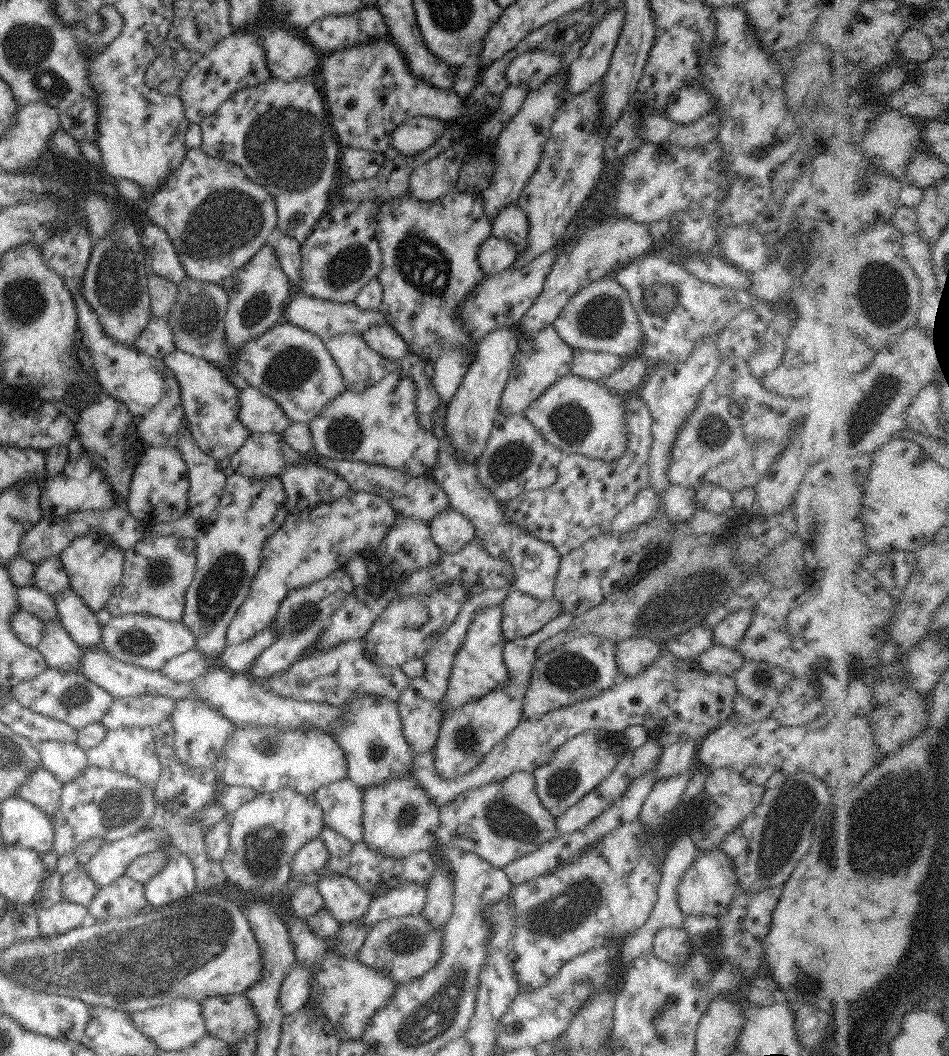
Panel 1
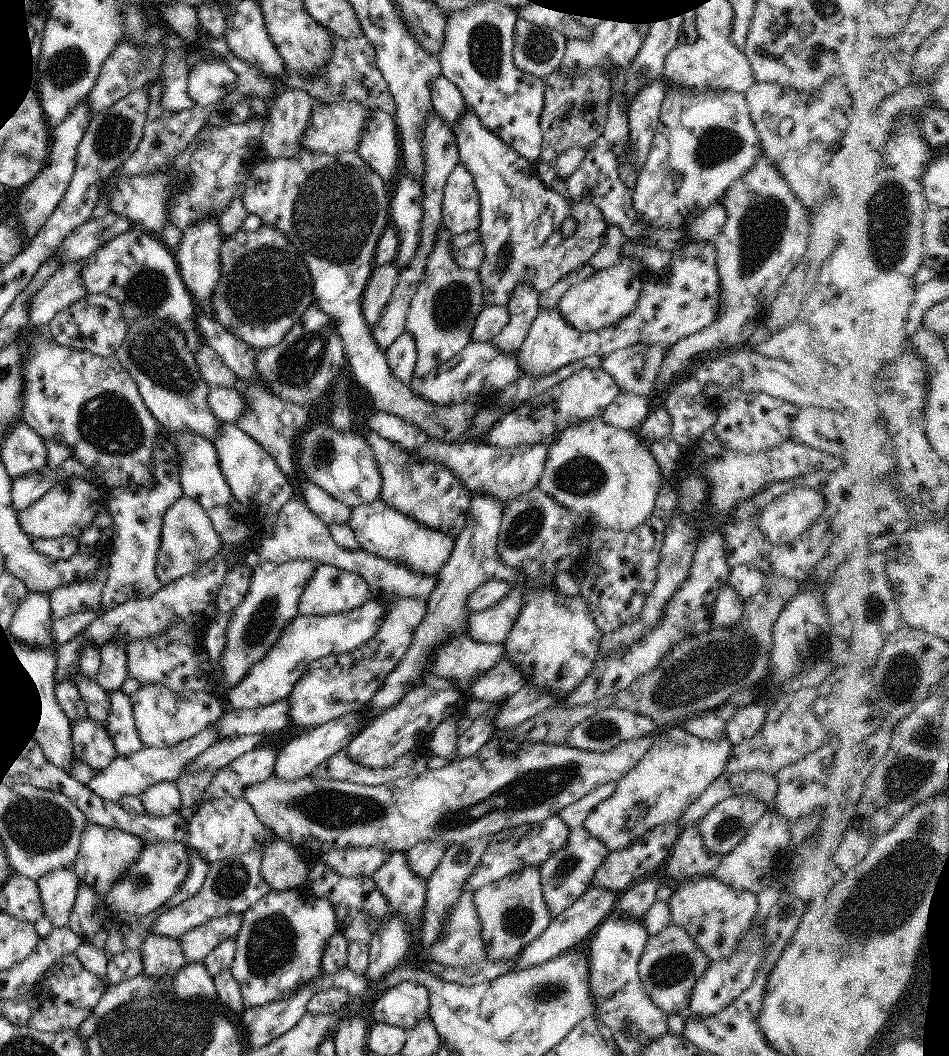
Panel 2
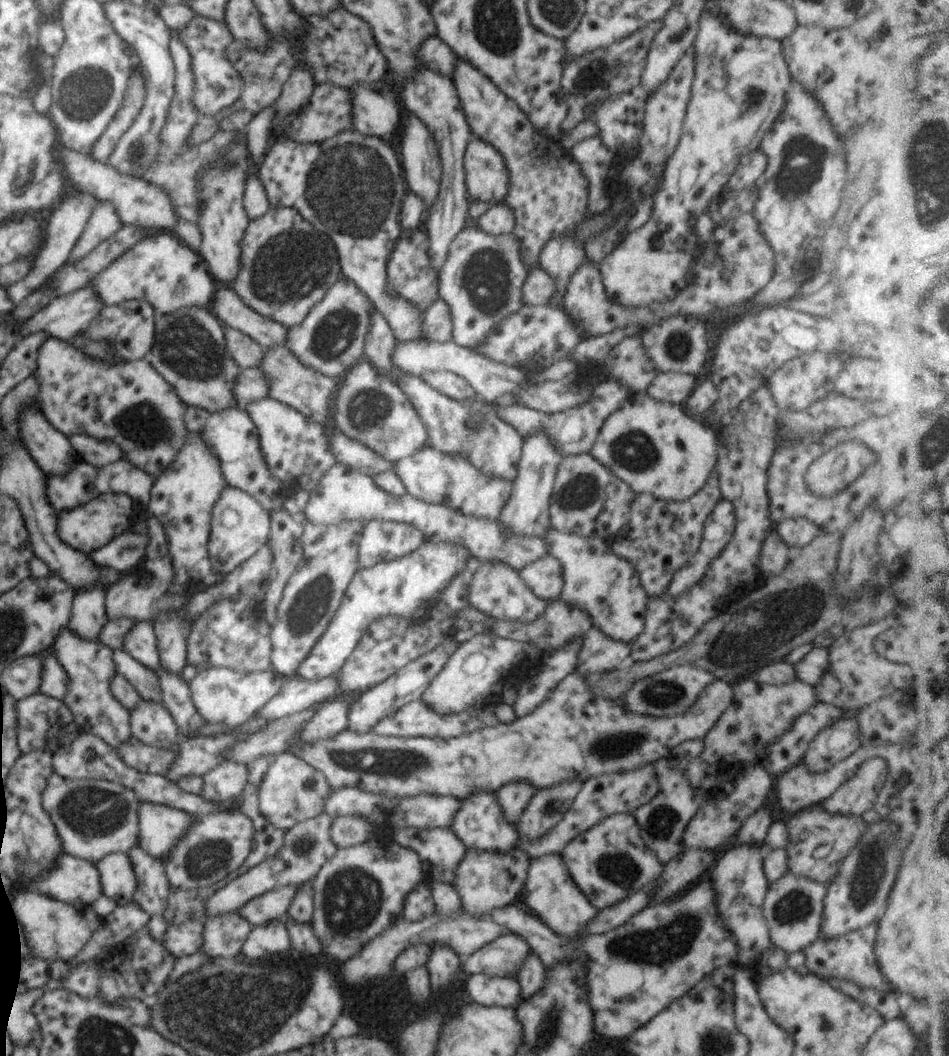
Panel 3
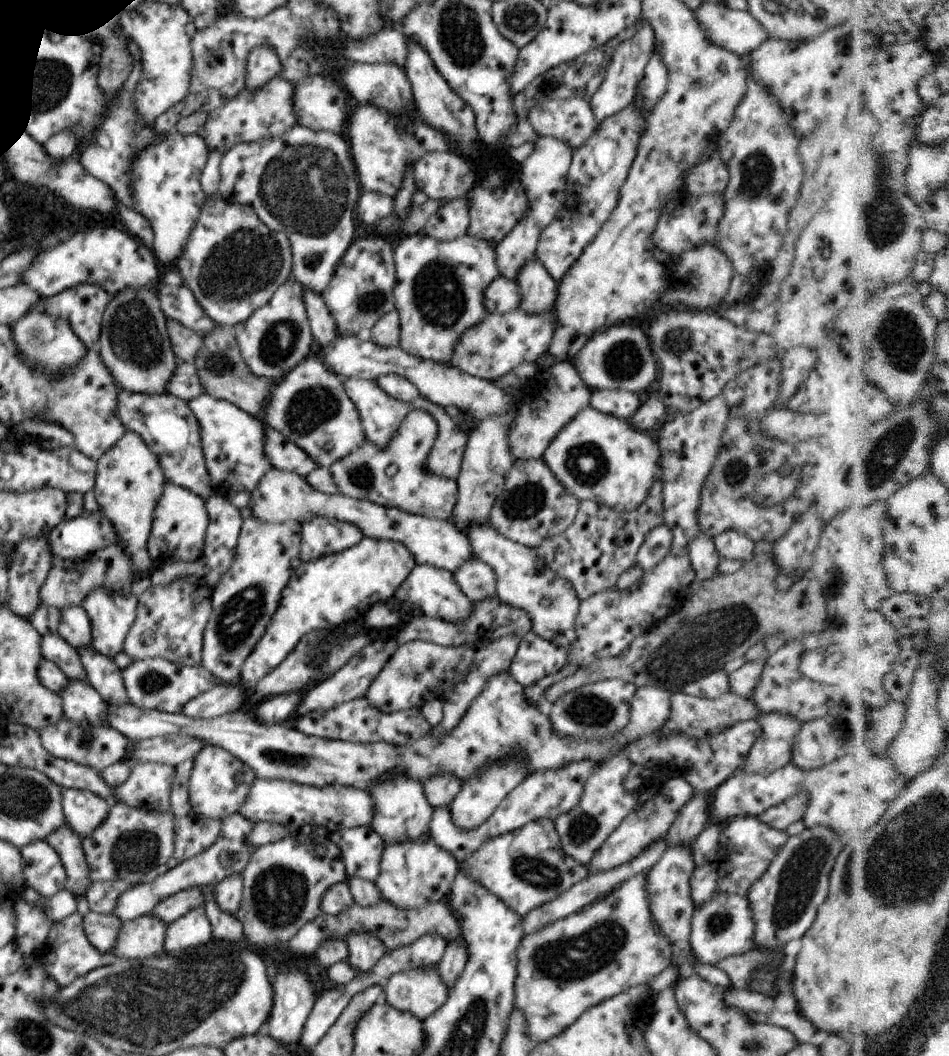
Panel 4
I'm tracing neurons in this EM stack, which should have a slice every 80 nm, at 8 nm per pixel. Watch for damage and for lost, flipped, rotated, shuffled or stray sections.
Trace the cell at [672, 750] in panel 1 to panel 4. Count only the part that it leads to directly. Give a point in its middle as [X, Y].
[692, 821]

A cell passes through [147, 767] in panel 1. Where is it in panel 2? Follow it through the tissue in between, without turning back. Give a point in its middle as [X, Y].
[165, 799]

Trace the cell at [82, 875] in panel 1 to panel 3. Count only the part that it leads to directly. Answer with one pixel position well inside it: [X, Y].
[182, 940]

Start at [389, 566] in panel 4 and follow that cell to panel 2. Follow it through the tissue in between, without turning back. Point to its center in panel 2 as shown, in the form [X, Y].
[309, 638]

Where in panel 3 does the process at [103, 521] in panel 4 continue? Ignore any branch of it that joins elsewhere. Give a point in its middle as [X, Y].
[121, 554]

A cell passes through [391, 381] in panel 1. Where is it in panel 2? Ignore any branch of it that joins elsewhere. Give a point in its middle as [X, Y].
[381, 531]

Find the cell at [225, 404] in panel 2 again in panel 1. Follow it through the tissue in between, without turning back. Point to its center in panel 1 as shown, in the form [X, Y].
[156, 340]

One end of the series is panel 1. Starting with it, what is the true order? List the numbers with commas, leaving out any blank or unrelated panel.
1, 4, 3, 2

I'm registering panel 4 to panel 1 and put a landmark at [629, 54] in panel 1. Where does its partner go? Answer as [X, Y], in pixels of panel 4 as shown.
[646, 95]

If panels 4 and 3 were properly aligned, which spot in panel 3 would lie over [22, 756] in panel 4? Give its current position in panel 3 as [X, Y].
[89, 765]

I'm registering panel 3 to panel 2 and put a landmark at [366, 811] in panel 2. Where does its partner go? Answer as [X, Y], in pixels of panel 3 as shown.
[448, 764]

